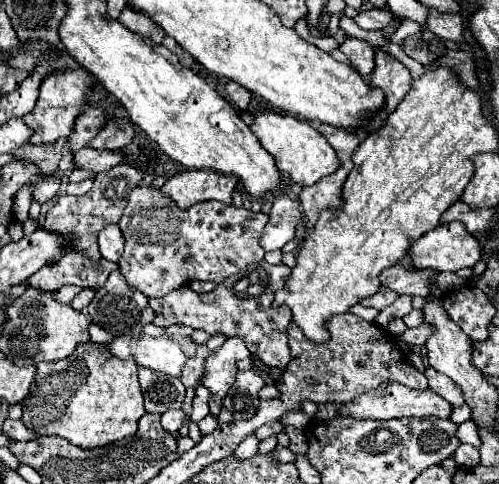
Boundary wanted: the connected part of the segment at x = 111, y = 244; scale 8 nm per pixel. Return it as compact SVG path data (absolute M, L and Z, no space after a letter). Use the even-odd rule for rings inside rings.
M111 224L99 232L99 252L109 262L119 262L123 254L123 234L117 224Z

